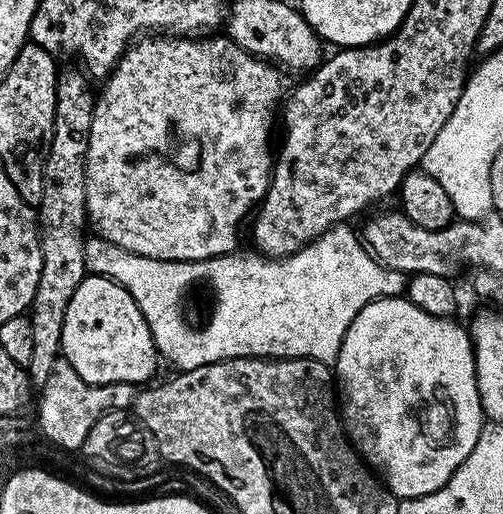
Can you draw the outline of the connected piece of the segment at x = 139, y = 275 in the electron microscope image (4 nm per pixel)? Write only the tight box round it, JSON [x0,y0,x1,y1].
[84,222,406,372]

